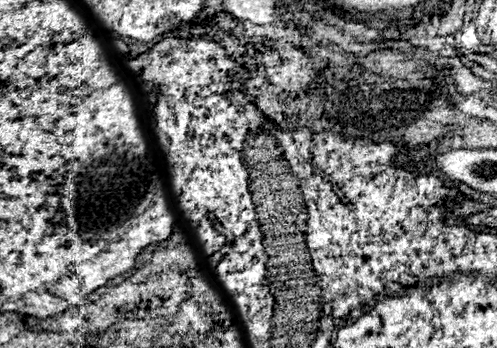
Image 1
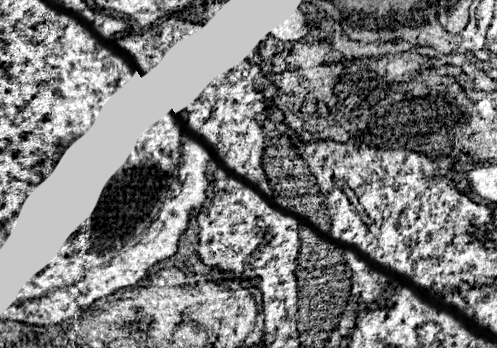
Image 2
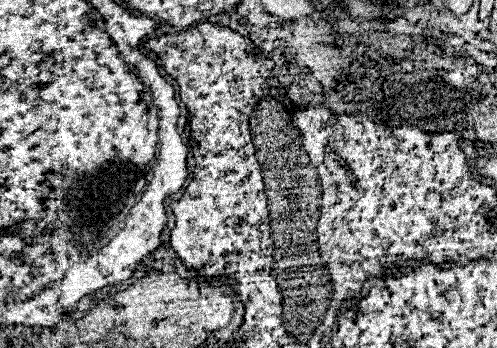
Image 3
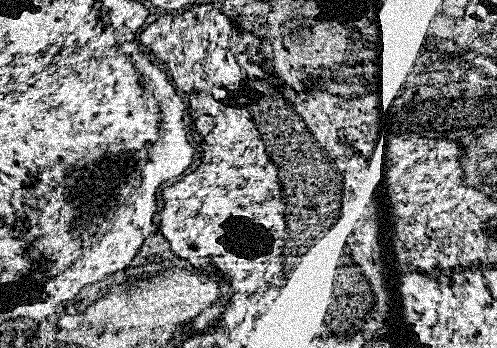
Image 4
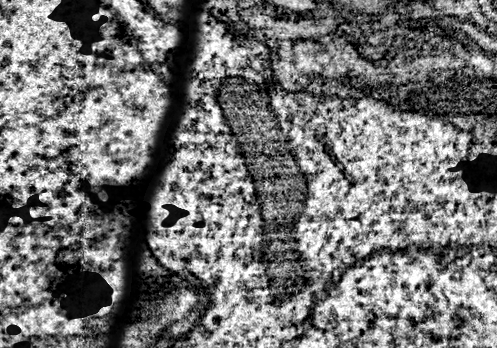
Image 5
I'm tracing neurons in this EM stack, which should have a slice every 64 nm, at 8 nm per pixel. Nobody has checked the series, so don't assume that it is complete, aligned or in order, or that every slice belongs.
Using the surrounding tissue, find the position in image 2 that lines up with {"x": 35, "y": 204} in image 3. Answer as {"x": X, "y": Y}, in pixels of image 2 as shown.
{"x": 23, "y": 174}

